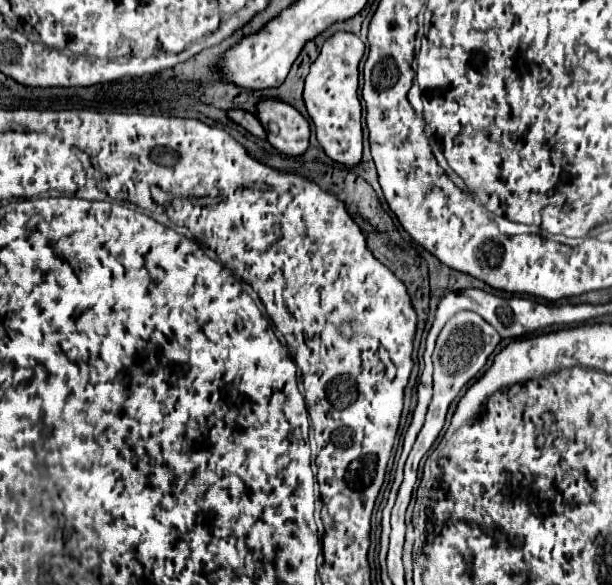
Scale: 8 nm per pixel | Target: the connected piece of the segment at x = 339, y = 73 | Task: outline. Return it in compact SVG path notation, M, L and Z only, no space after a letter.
M336 32L324 42L304 86L304 102L322 150L330 160L348 168L358 166L362 160L362 108L358 100L358 64L362 54L364 44L356 34Z

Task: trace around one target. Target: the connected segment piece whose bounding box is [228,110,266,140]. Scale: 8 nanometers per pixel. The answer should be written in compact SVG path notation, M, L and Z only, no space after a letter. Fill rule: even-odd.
M232 110L232 112L228 112L228 116L230 116L236 124L240 124L242 128L246 128L252 136L266 140L266 130L262 128L262 124L258 122L258 118L256 118L254 114L248 114L248 112L242 112L242 110Z

